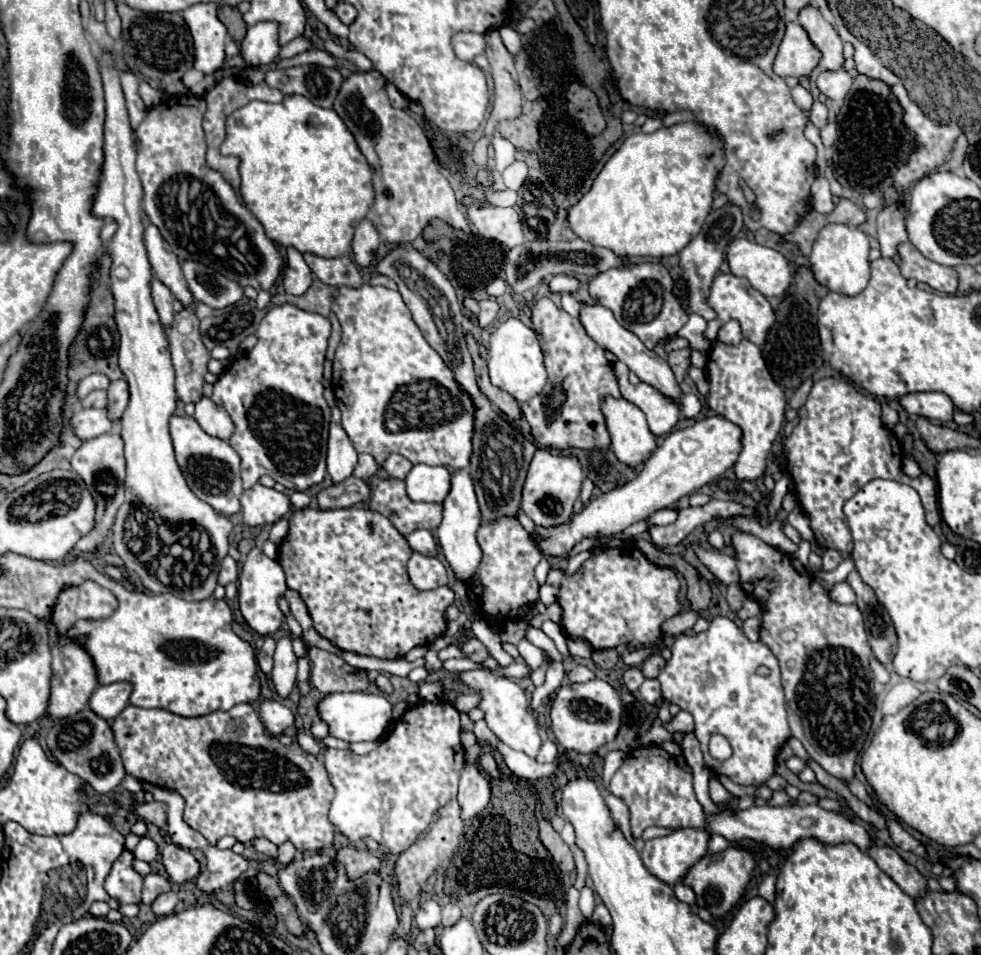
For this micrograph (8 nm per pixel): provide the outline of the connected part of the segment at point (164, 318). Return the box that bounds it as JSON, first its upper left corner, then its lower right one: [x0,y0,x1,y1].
[150,279,174,327]

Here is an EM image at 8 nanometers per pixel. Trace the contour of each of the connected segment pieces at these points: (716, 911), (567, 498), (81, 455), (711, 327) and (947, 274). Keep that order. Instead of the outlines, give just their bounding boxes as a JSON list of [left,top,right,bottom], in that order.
[[682,847,754,917],[522,449,584,527],[72,431,126,553],[706,273,774,345],[898,245,958,293]]

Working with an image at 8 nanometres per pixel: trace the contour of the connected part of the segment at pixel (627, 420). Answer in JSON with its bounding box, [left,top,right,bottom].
[602,397,656,467]

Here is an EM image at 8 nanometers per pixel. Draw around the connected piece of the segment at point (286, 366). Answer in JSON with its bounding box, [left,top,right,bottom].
[212,305,330,491]

